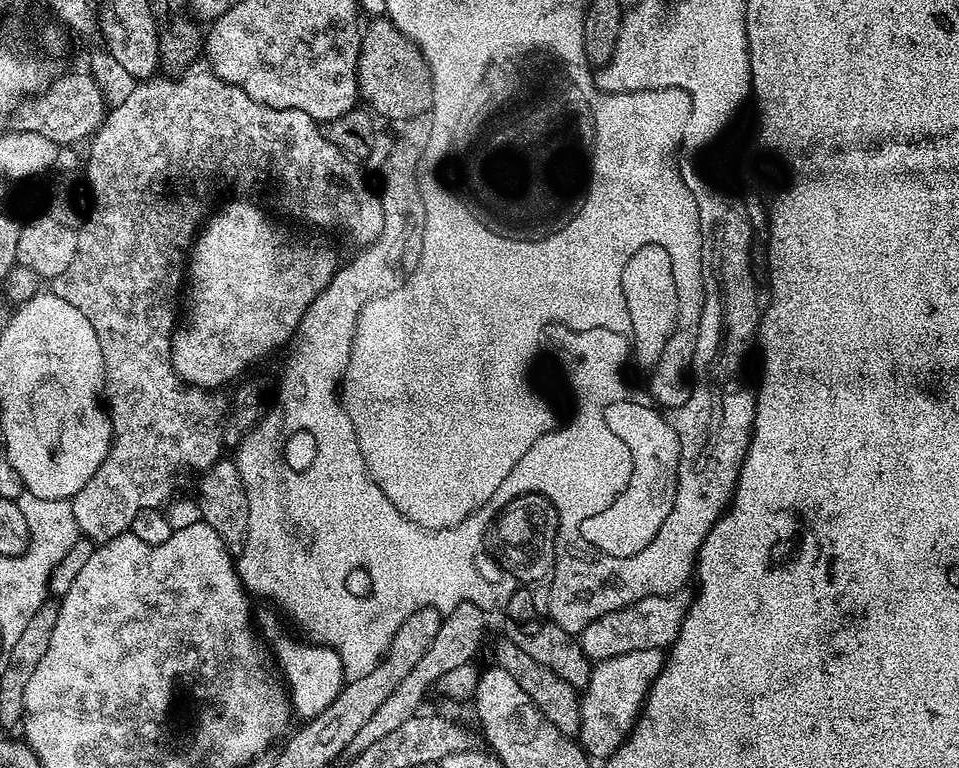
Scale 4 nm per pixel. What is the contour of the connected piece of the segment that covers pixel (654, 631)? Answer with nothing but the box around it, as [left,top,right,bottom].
[578,591,690,662]

